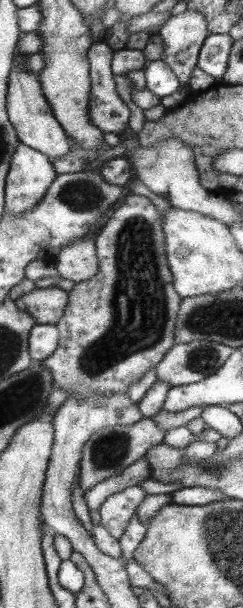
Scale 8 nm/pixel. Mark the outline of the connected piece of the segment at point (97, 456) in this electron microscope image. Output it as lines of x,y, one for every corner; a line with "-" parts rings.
146,417
134,425
105,427
102,431
95,433
84,446
80,481
84,498
86,498
90,488
102,483
102,481
106,481
109,477
124,473
139,459
144,458
153,447
160,445
164,441
166,432
160,429
153,419

